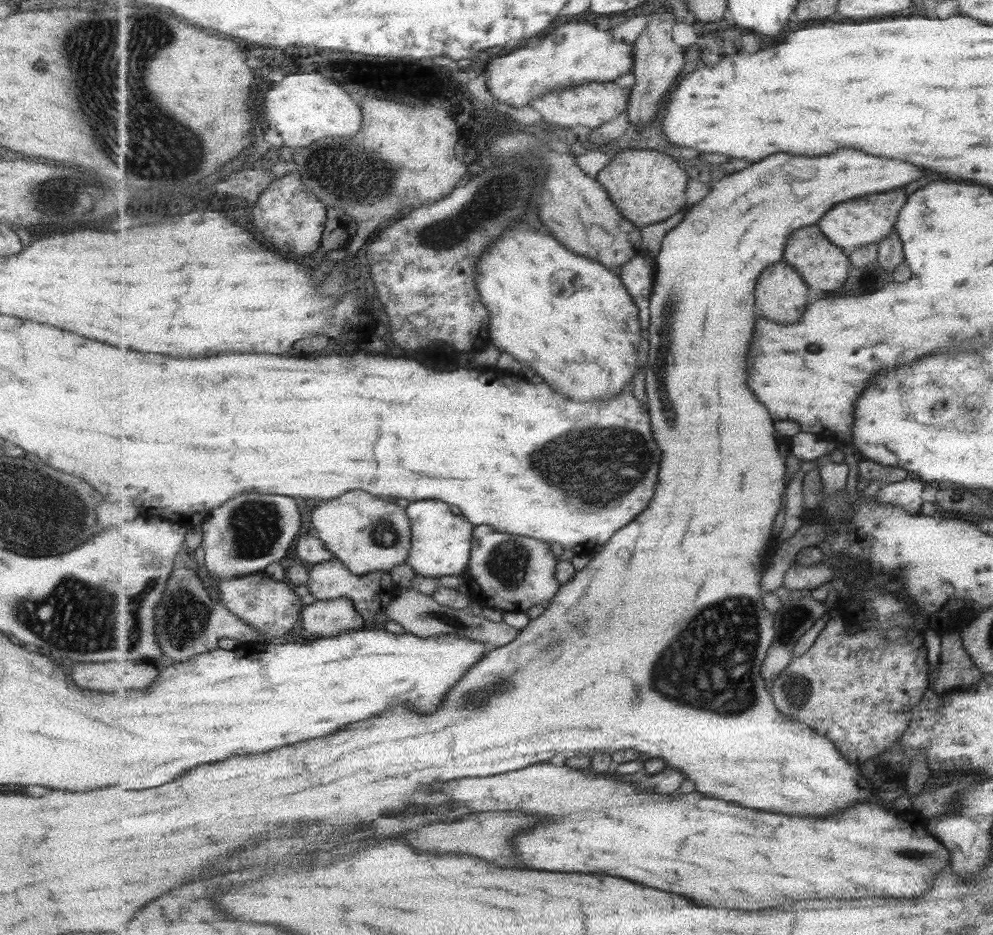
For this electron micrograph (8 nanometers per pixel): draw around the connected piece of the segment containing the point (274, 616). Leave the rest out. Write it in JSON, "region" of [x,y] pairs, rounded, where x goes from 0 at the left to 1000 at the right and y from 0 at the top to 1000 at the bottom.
{"region":[[[263,612],[263,614],[225,620],[221,631],[224,634],[223,644],[235,653],[235,657],[259,673],[267,684],[277,684],[279,680],[287,681],[289,676],[293,676],[299,663],[304,660],[301,657],[304,657],[306,646],[294,628],[292,621],[280,621],[269,616],[268,612]]]}

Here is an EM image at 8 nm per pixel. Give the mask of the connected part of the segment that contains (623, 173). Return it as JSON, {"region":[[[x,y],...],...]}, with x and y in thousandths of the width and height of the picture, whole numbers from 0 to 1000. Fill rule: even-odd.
{"region":[[[637,159],[637,163],[623,165],[615,173],[615,178],[611,178],[603,186],[603,195],[613,203],[617,216],[625,220],[625,229],[629,229],[629,233],[633,233],[646,245],[655,240],[671,236],[692,218],[692,184],[680,169],[660,160]]]}

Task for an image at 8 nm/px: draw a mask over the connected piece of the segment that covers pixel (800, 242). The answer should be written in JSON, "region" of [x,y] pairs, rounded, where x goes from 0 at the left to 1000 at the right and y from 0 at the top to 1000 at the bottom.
{"region":[[[815,242],[809,246],[803,246],[799,255],[795,257],[791,278],[803,287],[803,291],[817,308],[825,310],[843,310],[847,308],[855,297],[855,284],[857,284],[855,272],[849,272],[846,263],[841,263],[833,252],[827,248],[825,242]]]}

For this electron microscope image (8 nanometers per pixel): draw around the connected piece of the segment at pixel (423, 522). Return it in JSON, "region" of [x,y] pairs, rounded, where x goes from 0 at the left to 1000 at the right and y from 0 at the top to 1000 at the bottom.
{"region":[[[428,535],[428,537],[416,537],[409,542],[411,551],[415,556],[414,567],[415,575],[415,590],[411,597],[412,603],[419,615],[426,615],[431,617],[444,618],[447,616],[456,616],[461,614],[470,613],[471,603],[475,596],[475,582],[478,563],[472,555],[468,554],[465,550],[456,550],[454,541],[450,537],[444,535]]]}

